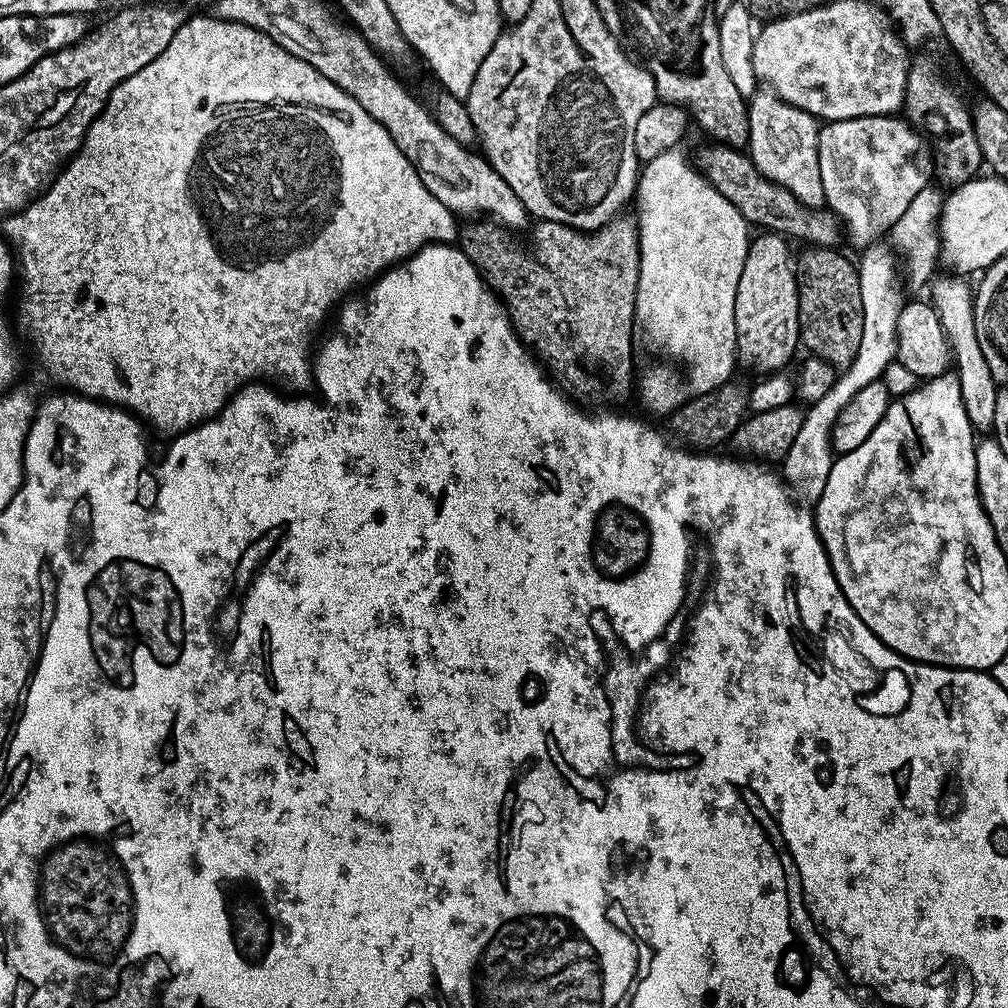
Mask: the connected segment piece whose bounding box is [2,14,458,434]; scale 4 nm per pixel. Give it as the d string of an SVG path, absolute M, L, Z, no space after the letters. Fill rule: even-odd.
M212 14L195 16L184 21L178 34L170 38L170 46L166 46L166 50L162 50L162 54L158 54L158 58L154 58L150 66L142 66L138 74L126 78L112 91L106 106L100 112L100 117L88 127L88 132L84 135L84 143L80 145L80 149L67 165L57 172L56 179L27 208L19 214L5 216L2 220L3 239L7 240L14 249L14 256L18 261L18 276L19 279L20 276L24 279L24 293L20 296L20 320L24 323L29 338L32 339L32 348L36 351L41 366L60 383L57 385L81 396L91 396L103 403L125 409L141 421L149 425L152 423L158 431L172 432L171 434L186 432L189 428L194 428L197 424L203 424L204 421L217 416L230 397L239 392L245 384L281 380L282 383L293 384L296 388L304 388L307 384L309 387L314 380L313 361L310 359L310 349L313 347L312 335L315 334L316 327L327 318L328 311L330 316L333 309L349 293L356 290L351 288L356 288L359 284L367 285L392 265L407 260L419 248L430 244L452 244L458 236L458 227L456 228L458 220L454 213L446 206L442 206L442 202L438 202L438 198L434 198L430 190L426 190L422 178L418 178L416 168L404 157L402 150L394 146L394 138L390 138L384 127L374 118L370 118L370 114L366 114L366 110L362 110L362 106L358 106L358 102L354 102L350 94L346 94L337 84L330 82L330 78L322 78L322 74L318 74L318 70L314 70L312 64L307 64L302 58L294 58L294 54L282 50L280 44L275 44L269 36L264 36L258 30L246 24L235 24L232 20L219 19Z

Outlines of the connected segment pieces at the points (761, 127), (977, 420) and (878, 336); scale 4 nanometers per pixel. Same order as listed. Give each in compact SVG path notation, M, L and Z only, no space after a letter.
M758 90L748 100L748 121L750 122L750 134L748 135L747 151L752 157L754 166L770 182L790 190L798 202L808 208L817 210L825 207L824 191L822 190L822 174L818 170L818 134L821 125L815 116L803 112L801 108L790 106L780 96L771 90Z
M947 274L937 275L932 284L932 297L930 303L940 315L940 321L944 332L948 335L950 356L954 361L954 375L960 382L960 393L962 402L966 406L966 414L970 418L973 429L991 429L994 422L994 402L998 385L990 374L990 368L986 366L986 358L982 358L982 346L978 346L978 334L974 330L974 310L972 301L974 299L973 289L963 275Z
M873 243L863 249L861 256L864 257L858 260L864 307L862 346L858 346L858 354L854 354L854 362L849 368L837 375L834 386L830 386L830 390L826 390L826 394L822 394L822 398L818 398L818 402L814 402L805 411L802 430L798 430L798 435L794 437L794 442L782 461L782 479L801 501L819 500L826 486L826 478L830 478L834 459L832 427L838 414L842 414L844 407L852 401L854 394L858 394L858 390L862 390L862 386L870 386L870 382L880 380L888 364L896 360L898 314L904 309L906 296L900 293L900 284L896 281L896 256L887 243L880 243Z

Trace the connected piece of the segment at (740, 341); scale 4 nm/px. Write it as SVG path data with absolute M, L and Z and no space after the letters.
M765 231L763 234L756 234L751 237L746 262L742 262L742 278L738 278L738 290L734 294L734 326L736 327L736 359L741 365L753 368L758 374L777 373L785 369L786 364L795 354L796 348L801 347L800 343L800 288L796 285L796 270L794 267L794 252L788 249L789 241L783 235L775 232Z

